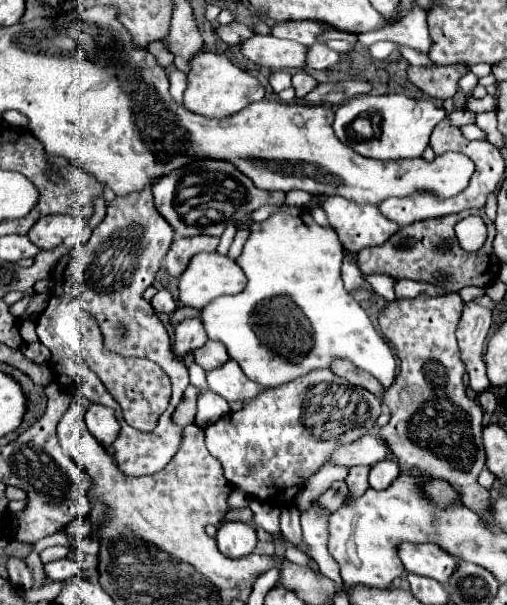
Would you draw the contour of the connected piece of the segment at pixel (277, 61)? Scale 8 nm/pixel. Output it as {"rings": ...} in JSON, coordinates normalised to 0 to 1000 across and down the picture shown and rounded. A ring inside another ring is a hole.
{"rings":[[[501,56],[493,66],[481,66],[473,73],[473,86],[509,109],[533,116],[560,116],[560,112],[600,112],[607,79],[580,66],[540,63],[536,56],[529,60]]]}

